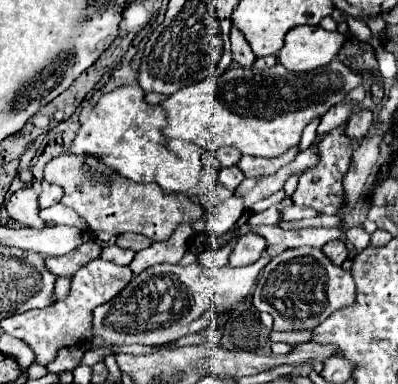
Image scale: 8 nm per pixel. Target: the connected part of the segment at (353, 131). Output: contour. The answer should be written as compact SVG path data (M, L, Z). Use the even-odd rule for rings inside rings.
M361 108L361 110L351 114L351 118L347 122L347 136L361 140L361 138L367 136L371 124L373 124L373 112L367 110L367 108Z

